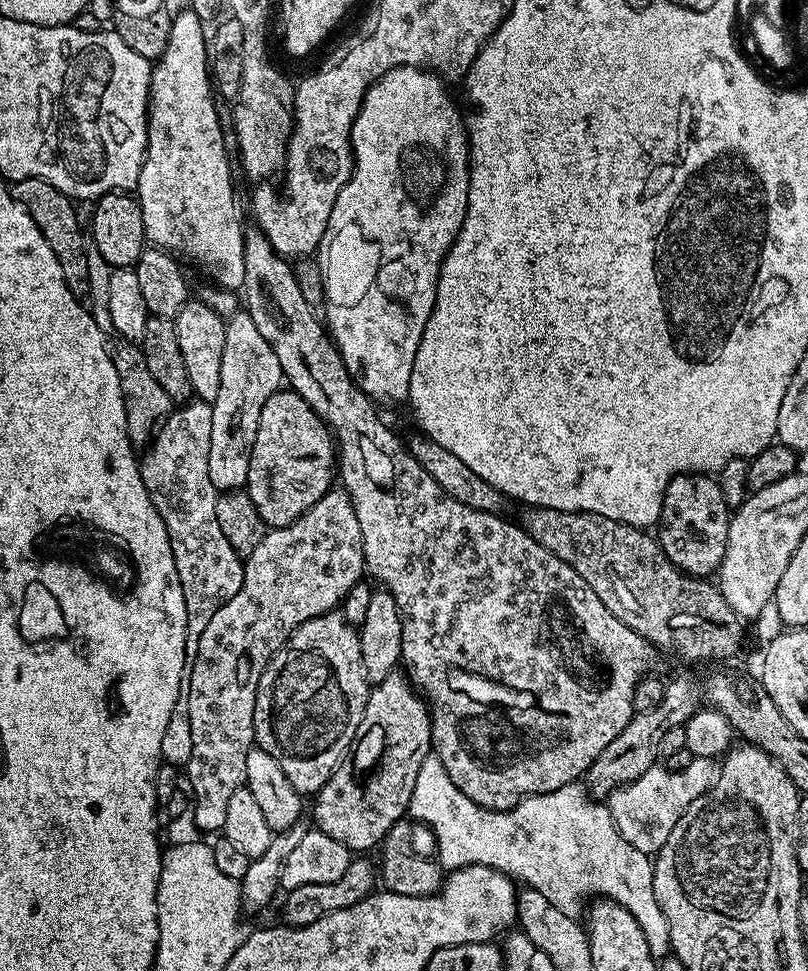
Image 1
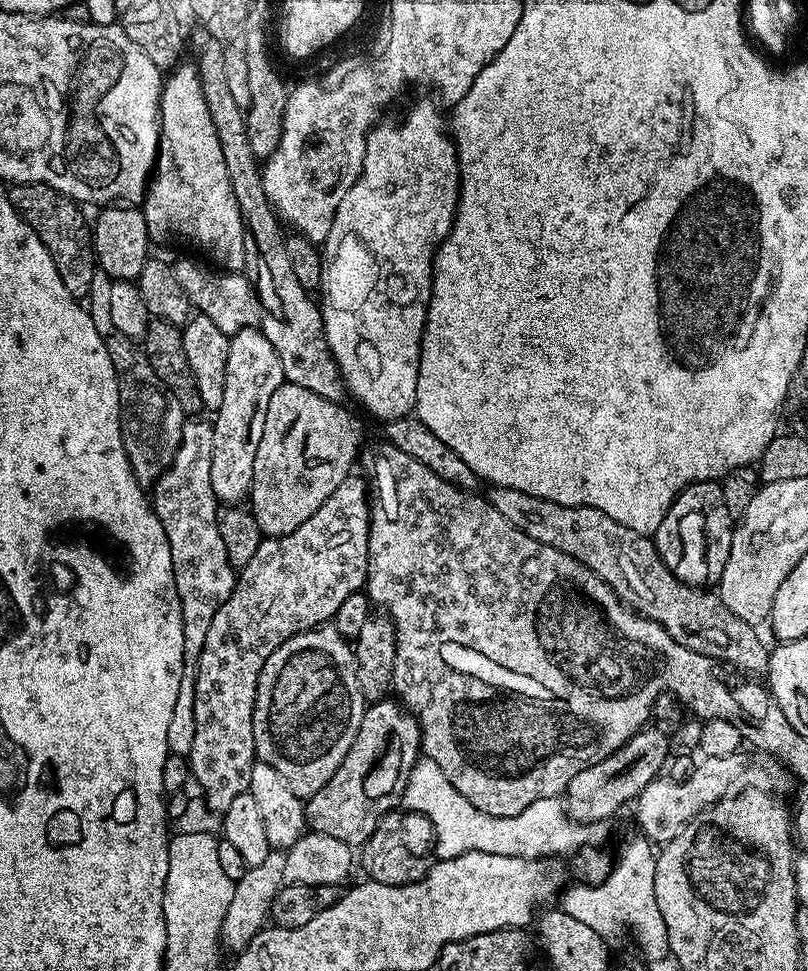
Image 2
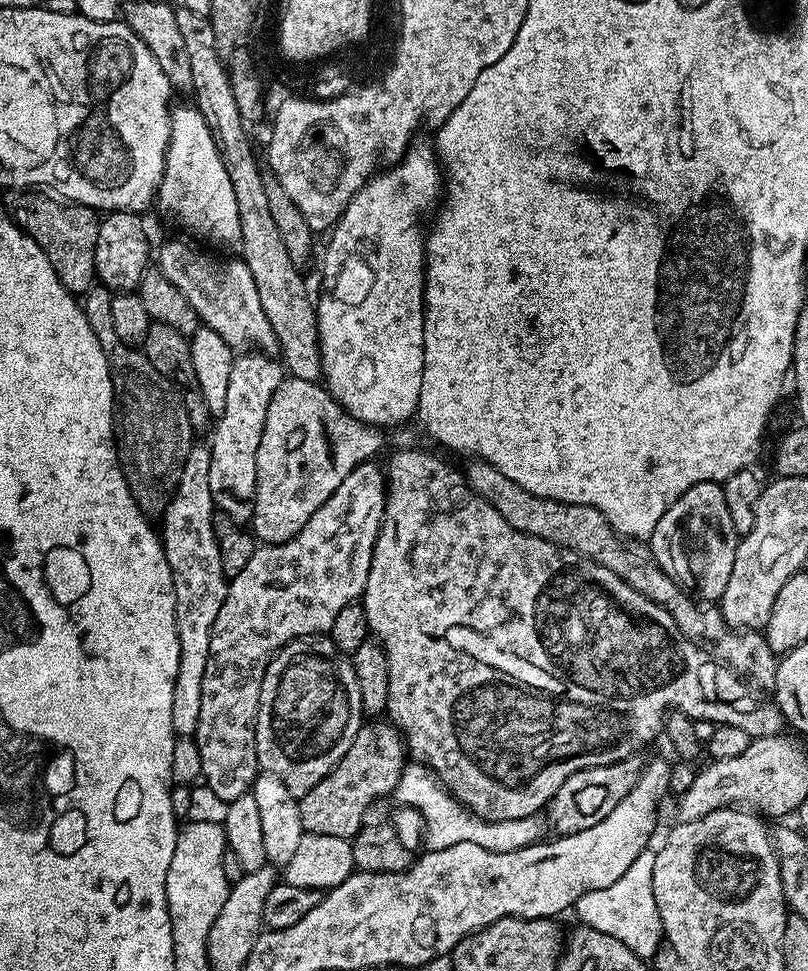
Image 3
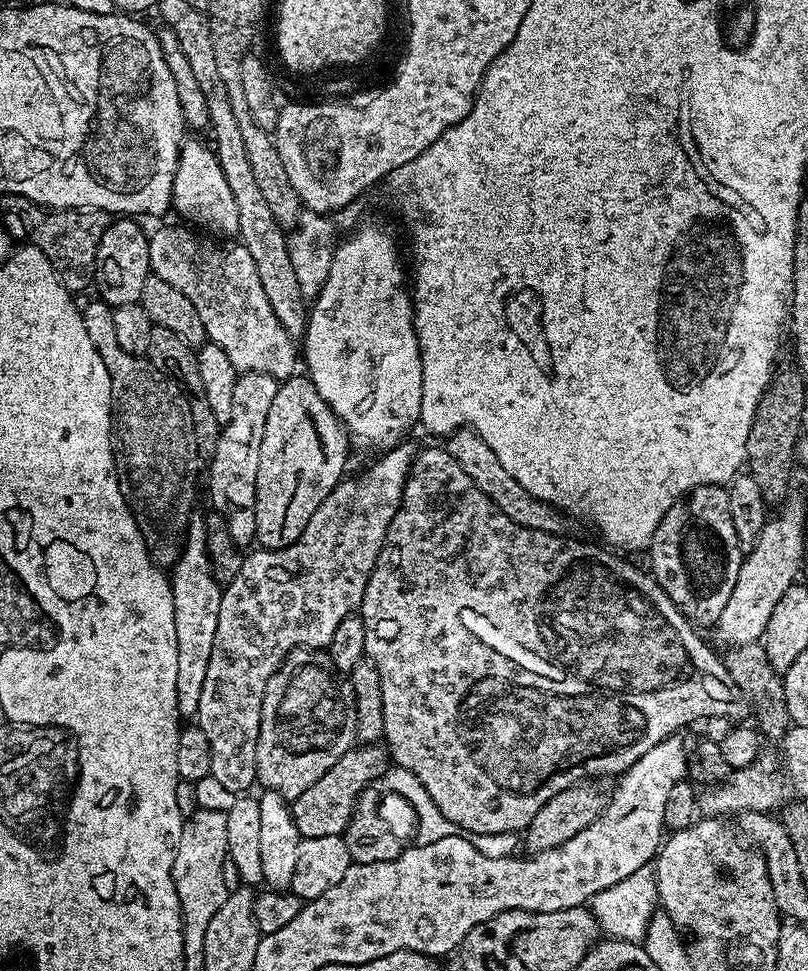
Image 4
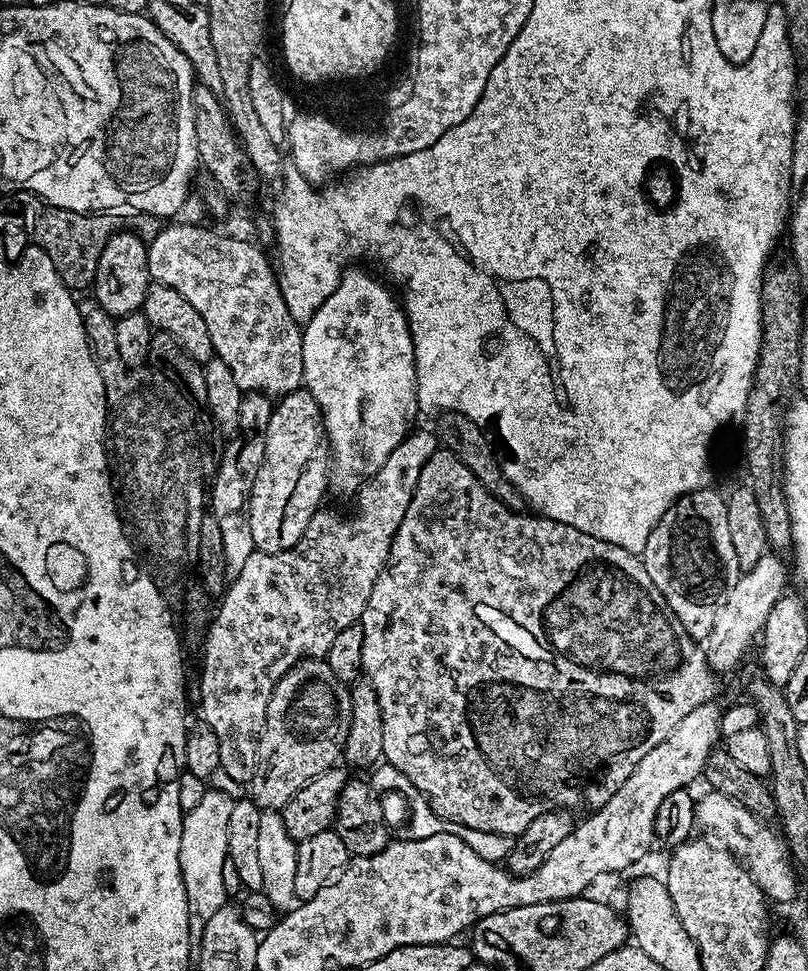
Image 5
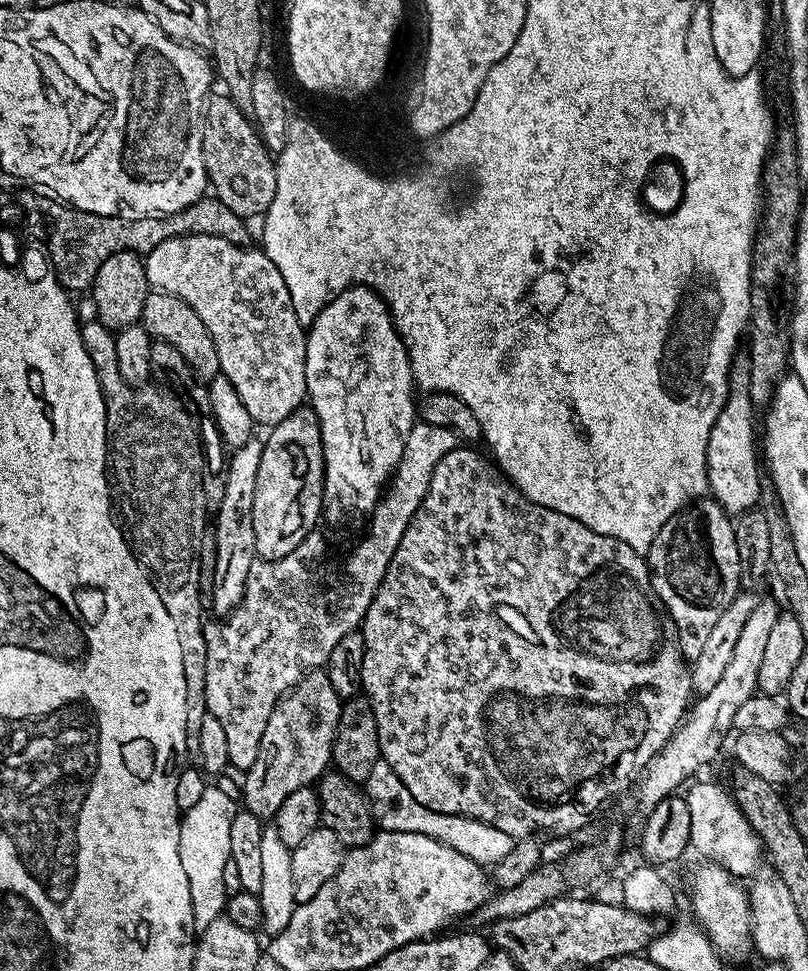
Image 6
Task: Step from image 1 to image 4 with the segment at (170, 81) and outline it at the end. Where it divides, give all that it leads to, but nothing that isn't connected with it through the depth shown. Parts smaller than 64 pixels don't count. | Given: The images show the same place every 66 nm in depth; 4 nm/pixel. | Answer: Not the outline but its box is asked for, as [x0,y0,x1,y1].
[172,138,239,238]

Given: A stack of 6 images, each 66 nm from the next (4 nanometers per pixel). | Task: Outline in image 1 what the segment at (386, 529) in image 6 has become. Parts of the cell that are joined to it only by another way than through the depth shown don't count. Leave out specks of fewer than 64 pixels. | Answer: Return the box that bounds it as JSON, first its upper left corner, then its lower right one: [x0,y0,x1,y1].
[186,491,365,833]

